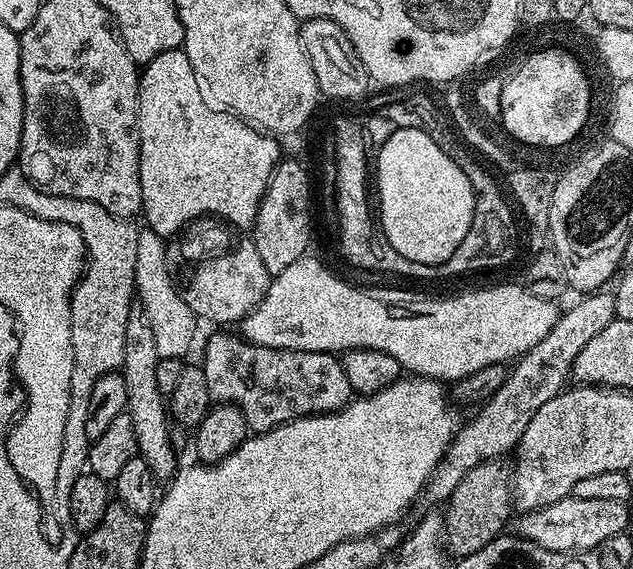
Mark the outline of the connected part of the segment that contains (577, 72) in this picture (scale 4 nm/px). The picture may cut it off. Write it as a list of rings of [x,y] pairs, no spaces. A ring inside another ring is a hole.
[[[554,48],[554,50],[537,50],[533,55],[529,54],[525,58],[527,64],[525,69],[521,70],[521,74],[512,71],[505,79],[505,87],[503,88],[502,110],[499,113],[501,119],[500,125],[503,127],[504,133],[507,134],[516,142],[520,142],[523,146],[534,148],[534,146],[565,146],[581,129],[585,126],[585,121],[590,121],[591,115],[589,112],[589,80],[585,75],[584,68],[580,65],[576,58],[569,53],[568,50]]]

